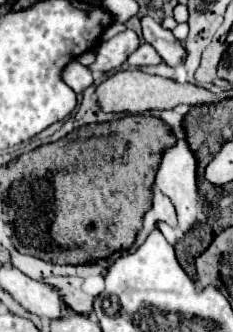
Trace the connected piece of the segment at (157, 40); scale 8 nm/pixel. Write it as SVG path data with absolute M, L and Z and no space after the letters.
M149 16L141 18L141 26L143 26L143 38L157 50L157 54L163 58L167 66L181 66L185 62L187 48L181 40L173 36L171 30L163 28Z

